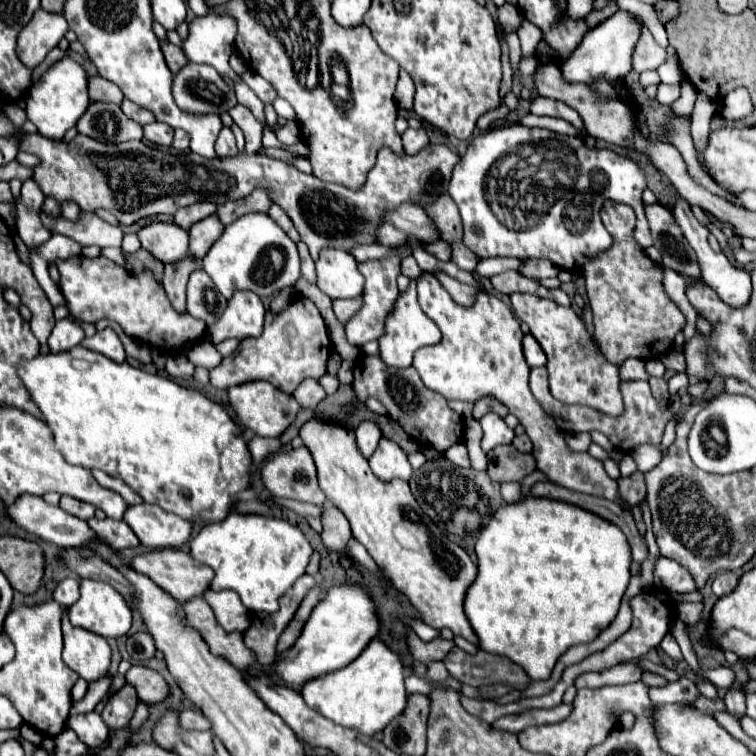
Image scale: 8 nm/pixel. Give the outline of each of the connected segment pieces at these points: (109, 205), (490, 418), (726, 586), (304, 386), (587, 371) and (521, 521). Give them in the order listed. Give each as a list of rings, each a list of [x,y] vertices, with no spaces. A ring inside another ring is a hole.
[[[23,134],[19,142],[19,150],[29,152],[39,158],[39,164],[33,166],[33,180],[41,188],[45,196],[55,198],[59,204],[73,198],[75,204],[81,206],[85,212],[93,212],[97,208],[109,210],[119,224],[133,224],[139,218],[155,216],[155,214],[175,214],[181,206],[189,206],[201,200],[223,204],[227,200],[245,198],[245,194],[251,194],[253,188],[267,188],[271,192],[273,202],[283,206],[287,210],[289,218],[295,222],[295,228],[301,236],[301,240],[309,246],[309,252],[313,260],[319,258],[319,252],[323,248],[339,248],[345,252],[351,252],[357,244],[379,244],[377,230],[383,224],[383,216],[397,210],[401,204],[417,204],[417,206],[429,206],[433,204],[441,194],[447,192],[453,166],[459,162],[459,156],[451,152],[445,144],[431,144],[425,150],[421,150],[415,156],[397,156],[391,154],[391,150],[381,150],[375,166],[367,174],[365,184],[359,190],[351,190],[343,184],[331,184],[319,180],[315,174],[299,172],[295,166],[289,166],[277,158],[265,156],[265,154],[239,154],[229,158],[203,158],[191,150],[187,152],[163,152],[151,146],[145,146],[143,142],[131,140],[121,144],[103,144],[97,142],[85,134],[77,134],[71,142],[43,138],[41,134]]]
[[[487,412],[481,420],[481,426],[483,426],[483,440],[481,440],[481,448],[485,452],[493,450],[495,446],[499,444],[511,444],[515,432],[503,422],[501,416],[493,414],[493,412]]]
[[[721,572],[721,574],[713,580],[713,592],[715,592],[715,596],[721,598],[721,596],[731,594],[731,592],[735,590],[737,582],[739,582],[737,574],[733,574],[733,572]]]
[[[307,378],[299,384],[299,388],[293,392],[293,398],[301,404],[301,408],[315,408],[323,398],[325,398],[325,392],[323,388],[317,384],[317,380],[313,378]]]
[[[511,294],[513,314],[525,322],[531,334],[539,340],[543,352],[547,354],[547,370],[551,372],[551,394],[563,404],[599,404],[589,406],[607,416],[621,416],[623,396],[619,390],[619,366],[611,364],[593,342],[581,314],[573,306],[561,306],[549,298],[535,294]]]
[[[525,496],[523,500],[513,502],[513,504],[501,504],[499,510],[495,512],[493,520],[487,524],[487,528],[479,536],[479,540],[475,544],[475,552],[479,558],[479,562],[477,562],[479,574],[477,574],[475,584],[471,584],[471,588],[467,590],[465,614],[471,622],[471,626],[477,630],[479,648],[483,648],[491,654],[495,652],[495,654],[501,654],[501,656],[515,660],[515,664],[525,668],[525,672],[529,674],[531,680],[547,680],[557,658],[561,654],[565,654],[567,648],[593,642],[615,620],[621,596],[629,586],[629,578],[631,578],[629,570],[631,570],[631,562],[633,562],[631,560],[631,546],[629,546],[629,542],[627,542],[627,538],[619,526],[611,526],[609,520],[605,520],[605,518],[601,518],[589,510],[583,510],[575,504],[567,504],[567,502],[559,502],[559,500],[547,500],[547,498],[535,498],[535,496]]]

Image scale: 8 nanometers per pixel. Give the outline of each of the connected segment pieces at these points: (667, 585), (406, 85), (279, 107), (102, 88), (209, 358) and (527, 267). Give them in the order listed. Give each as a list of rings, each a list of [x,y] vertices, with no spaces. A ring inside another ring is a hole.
[[[659,556],[653,568],[653,584],[659,590],[669,592],[693,592],[697,588],[689,570],[685,570],[679,562]]]
[[[399,70],[399,77],[395,90],[395,101],[399,108],[413,109],[415,85],[413,79],[405,70]]]
[[[275,98],[273,108],[275,108],[275,112],[277,112],[281,118],[287,118],[287,120],[293,120],[293,118],[295,118],[295,114],[293,114],[291,106],[289,106],[283,98]]]
[[[99,74],[89,76],[89,96],[91,96],[91,102],[113,102],[113,104],[123,102],[121,88]]]
[[[205,342],[205,344],[197,344],[189,350],[187,358],[195,364],[195,366],[205,366],[207,370],[211,370],[213,366],[217,366],[221,362],[221,354],[217,352],[217,348],[213,346],[213,342]]]
[[[531,258],[531,260],[525,260],[525,264],[519,272],[527,278],[547,278],[547,276],[557,276],[559,268],[553,262],[547,262],[547,260],[541,260],[541,258],[539,260]]]

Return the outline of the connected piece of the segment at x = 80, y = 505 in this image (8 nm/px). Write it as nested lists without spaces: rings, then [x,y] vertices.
[[[67,494],[61,496],[59,506],[61,506],[65,512],[69,512],[69,514],[81,518],[81,520],[89,520],[89,518],[95,514],[95,506],[91,506],[89,502],[77,500],[77,498],[73,498],[73,496],[67,496]]]

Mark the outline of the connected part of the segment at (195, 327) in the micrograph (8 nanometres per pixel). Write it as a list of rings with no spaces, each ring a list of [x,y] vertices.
[[[81,254],[69,260],[57,260],[55,264],[61,274],[59,288],[67,298],[71,316],[77,316],[85,322],[97,322],[101,318],[117,322],[127,336],[147,342],[165,354],[185,352],[207,330],[203,320],[193,318],[189,312],[181,314],[173,308],[163,290],[163,284],[157,282],[151,270],[129,274],[123,266],[105,256],[85,258]]]

